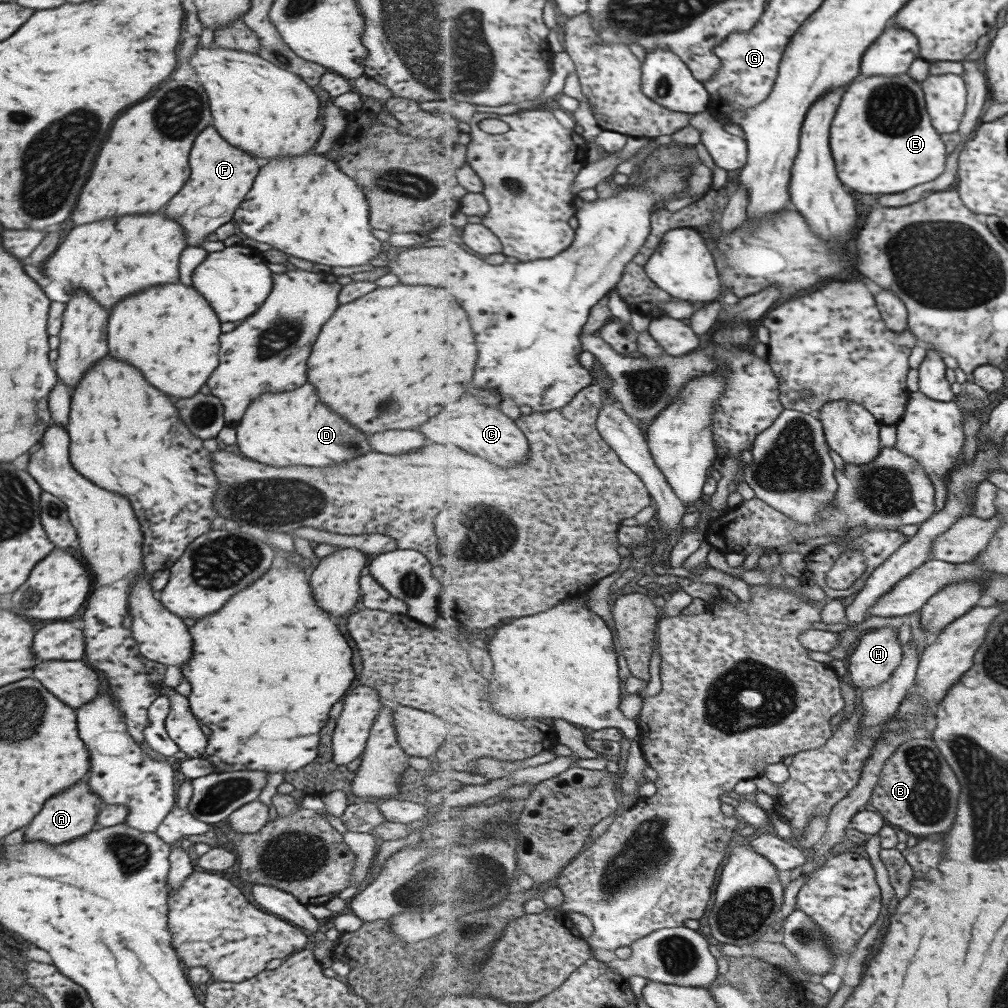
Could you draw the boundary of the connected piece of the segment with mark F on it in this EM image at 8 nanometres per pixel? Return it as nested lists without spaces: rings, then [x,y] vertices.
[[[207,126],[195,138],[189,152],[191,174],[181,190],[167,202],[159,214],[175,220],[186,236],[186,246],[201,246],[205,236],[231,220],[233,212],[249,192],[249,186],[259,170],[260,162],[249,153],[240,151],[220,138],[219,133]]]

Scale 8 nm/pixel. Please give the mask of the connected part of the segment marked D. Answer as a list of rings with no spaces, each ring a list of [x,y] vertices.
[[[309,384],[283,394],[265,392],[260,396],[250,402],[234,428],[239,452],[252,461],[274,467],[301,465],[329,468],[371,450],[367,444],[367,434],[361,434],[343,418],[327,410]]]

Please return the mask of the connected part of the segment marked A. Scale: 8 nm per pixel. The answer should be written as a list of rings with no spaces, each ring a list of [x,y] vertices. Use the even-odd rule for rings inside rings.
[[[85,774],[70,788],[47,798],[39,812],[27,824],[23,840],[43,840],[49,846],[59,846],[75,838],[81,838],[83,834],[95,828],[96,816],[101,805],[102,800],[89,788],[87,774]]]

